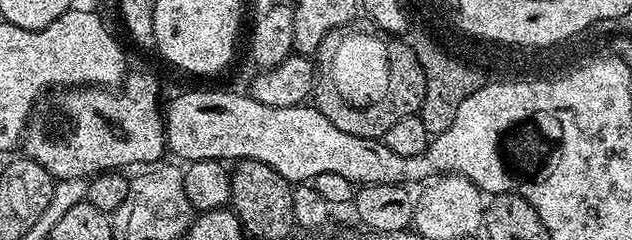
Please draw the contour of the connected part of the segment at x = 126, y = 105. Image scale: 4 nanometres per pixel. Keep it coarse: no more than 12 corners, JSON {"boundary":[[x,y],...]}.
{"boundary":[[159,84],[52,91],[23,129],[56,181],[167,148]]}

